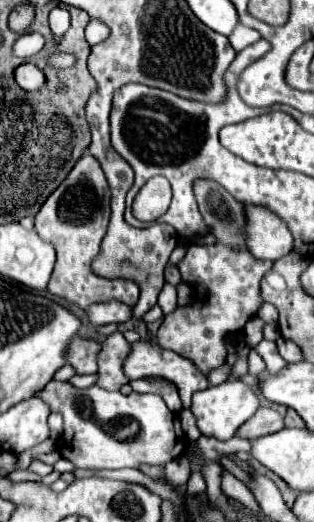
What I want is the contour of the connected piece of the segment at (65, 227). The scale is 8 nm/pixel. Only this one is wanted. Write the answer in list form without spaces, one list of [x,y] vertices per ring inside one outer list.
[[[85,151],[67,175],[67,179],[47,197],[47,201],[35,215],[35,231],[43,241],[51,243],[57,253],[55,269],[47,285],[47,291],[83,309],[91,303],[107,301],[121,301],[133,307],[139,299],[139,287],[133,281],[103,279],[91,271],[91,259],[99,253],[101,239],[105,237],[105,225],[109,221],[109,199],[111,193],[107,179],[97,161],[91,157],[91,153]]]

